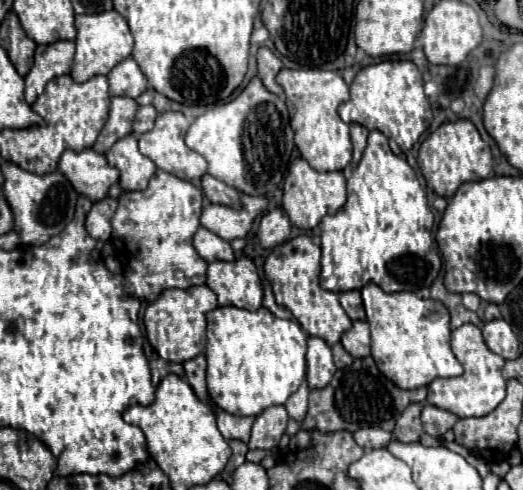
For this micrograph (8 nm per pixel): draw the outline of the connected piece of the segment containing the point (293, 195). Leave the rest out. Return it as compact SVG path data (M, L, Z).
M297 158L291 162L289 174L283 184L283 210L291 224L303 230L313 230L325 214L335 214L345 204L345 176L337 172L317 172L307 160Z

